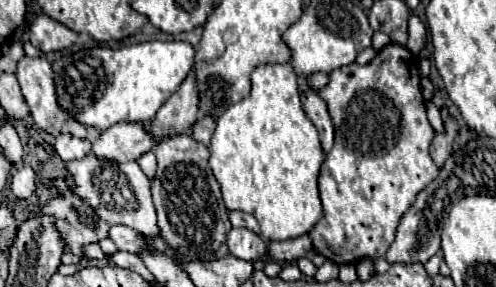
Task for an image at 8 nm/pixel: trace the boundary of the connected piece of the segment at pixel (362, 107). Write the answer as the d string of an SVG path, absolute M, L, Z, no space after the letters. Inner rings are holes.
M389 44L365 66L353 62L333 70L329 84L319 94L327 102L335 124L335 144L325 156L319 174L323 218L311 230L313 246L339 266L355 264L361 258L381 258L395 240L401 216L415 202L417 194L439 176L439 168L429 156L429 142L435 132L427 120L421 94L419 58L409 54L405 46Z

